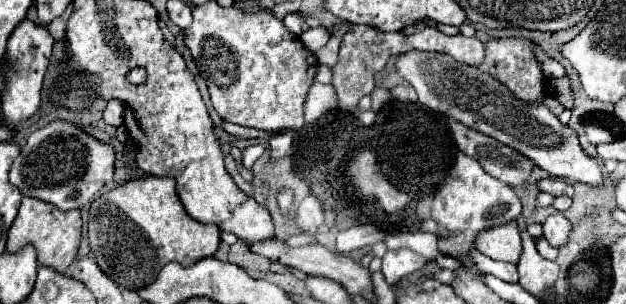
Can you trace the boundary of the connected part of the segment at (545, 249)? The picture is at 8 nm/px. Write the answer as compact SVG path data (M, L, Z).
M540 238L540 240L536 242L536 249L543 258L548 260L555 260L558 256L558 250L556 250L554 246L550 246L544 238Z

